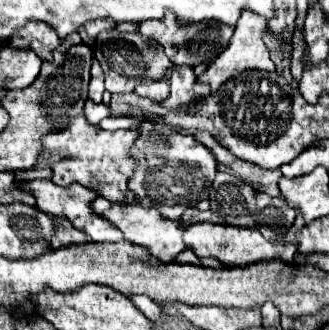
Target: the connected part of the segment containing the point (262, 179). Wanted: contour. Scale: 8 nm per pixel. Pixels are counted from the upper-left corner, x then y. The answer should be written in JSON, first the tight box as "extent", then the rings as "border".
{"extent":[229,156,283,196],"border":[[[235,156],[229,158],[231,164],[237,164],[237,176],[241,180],[245,180],[249,186],[261,190],[261,192],[267,192],[269,196],[281,196],[281,190],[279,190],[279,178],[283,176],[281,170],[265,170],[265,168],[257,168],[257,164],[249,164],[245,160],[239,160]]]}

